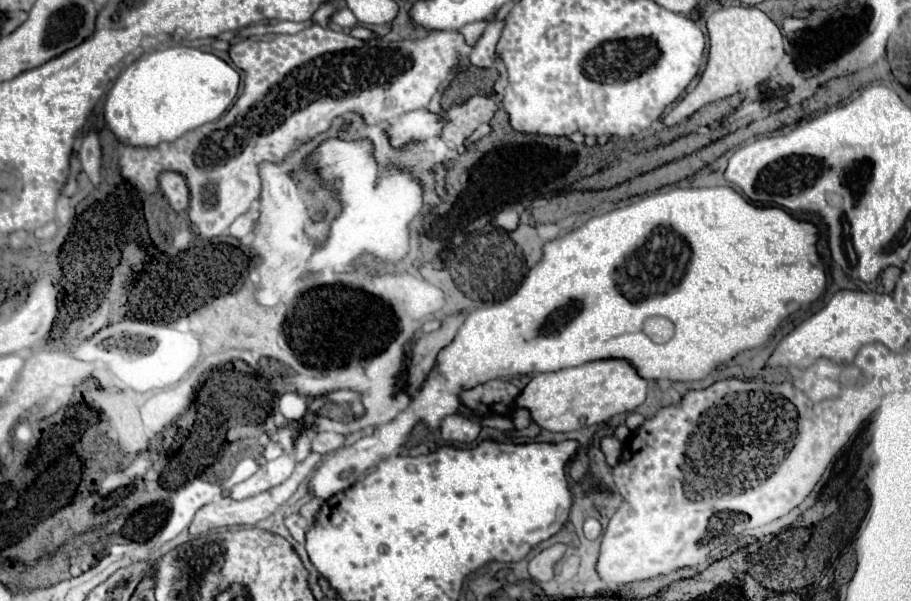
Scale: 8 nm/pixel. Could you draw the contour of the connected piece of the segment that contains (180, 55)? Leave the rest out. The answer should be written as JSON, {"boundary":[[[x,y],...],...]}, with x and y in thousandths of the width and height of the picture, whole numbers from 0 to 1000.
{"boundary":[[[209,77],[160,87],[145,103],[119,150],[114,203],[134,240],[169,246],[176,236],[191,236],[200,223],[239,200],[255,176],[261,143],[261,116],[233,87]]]}

